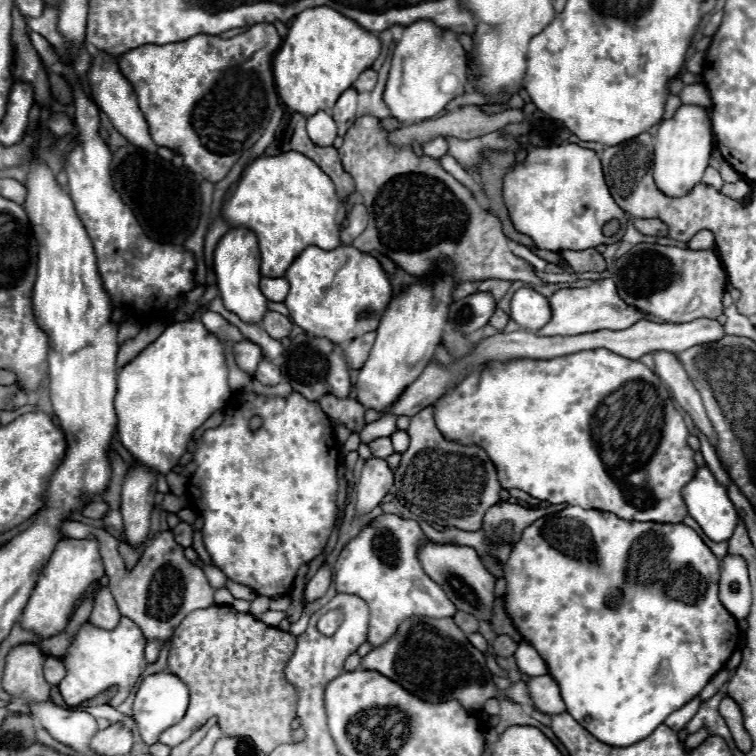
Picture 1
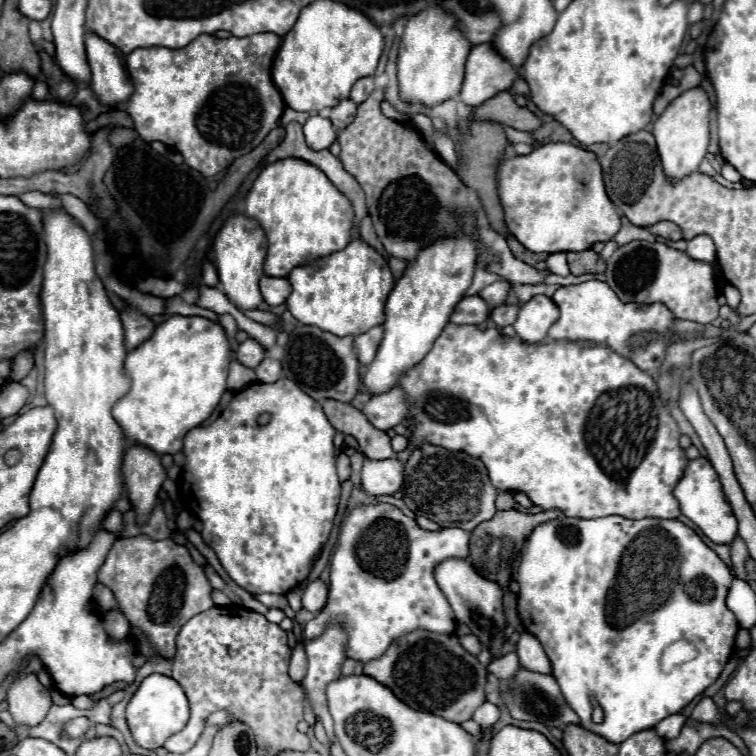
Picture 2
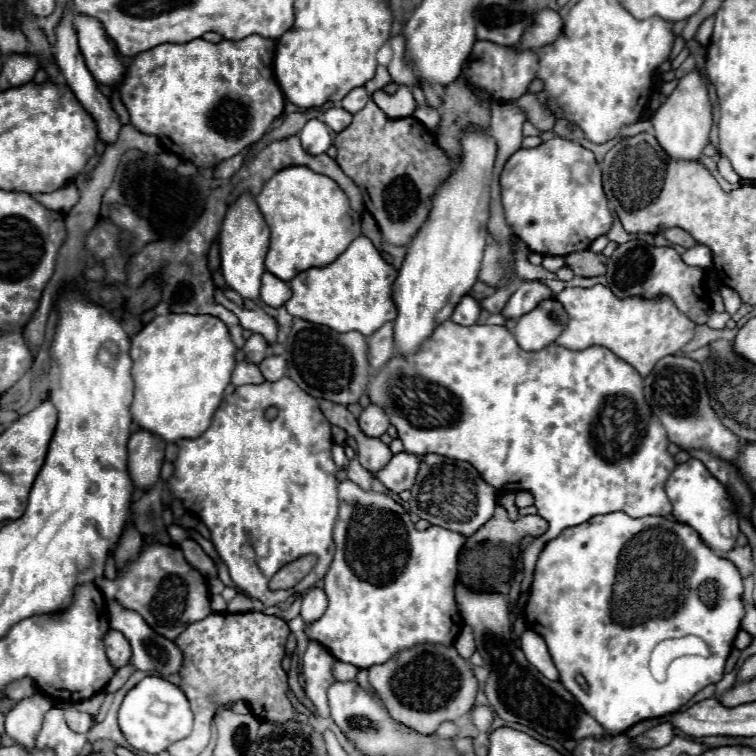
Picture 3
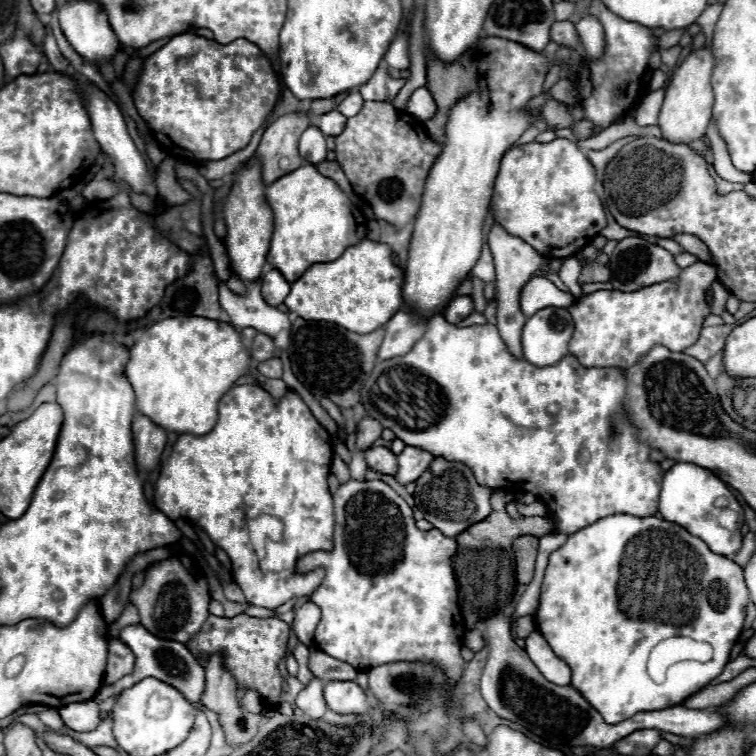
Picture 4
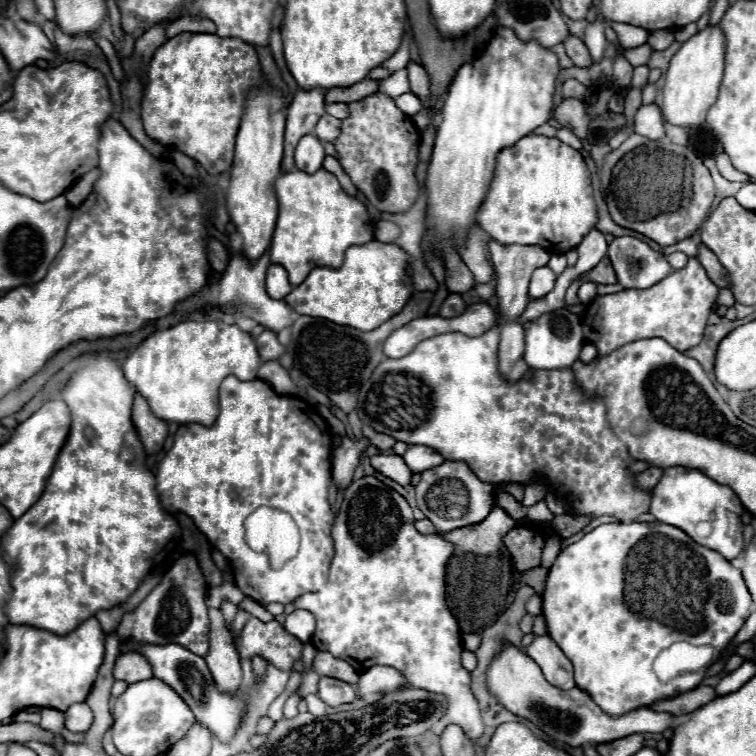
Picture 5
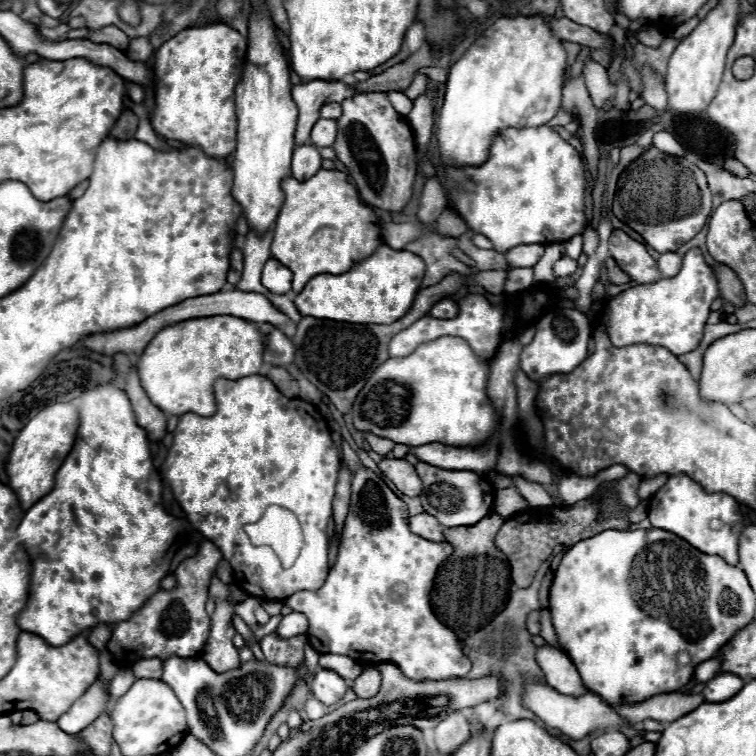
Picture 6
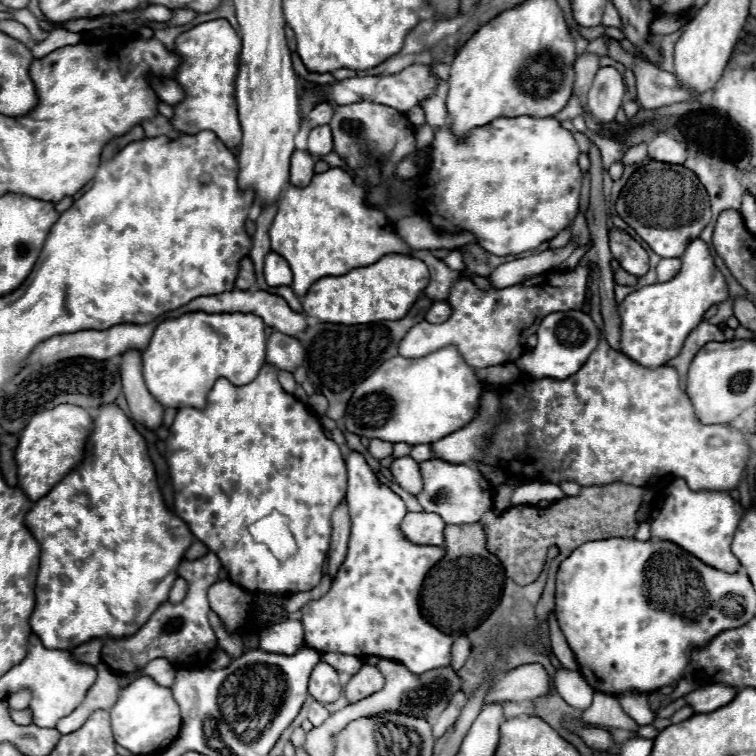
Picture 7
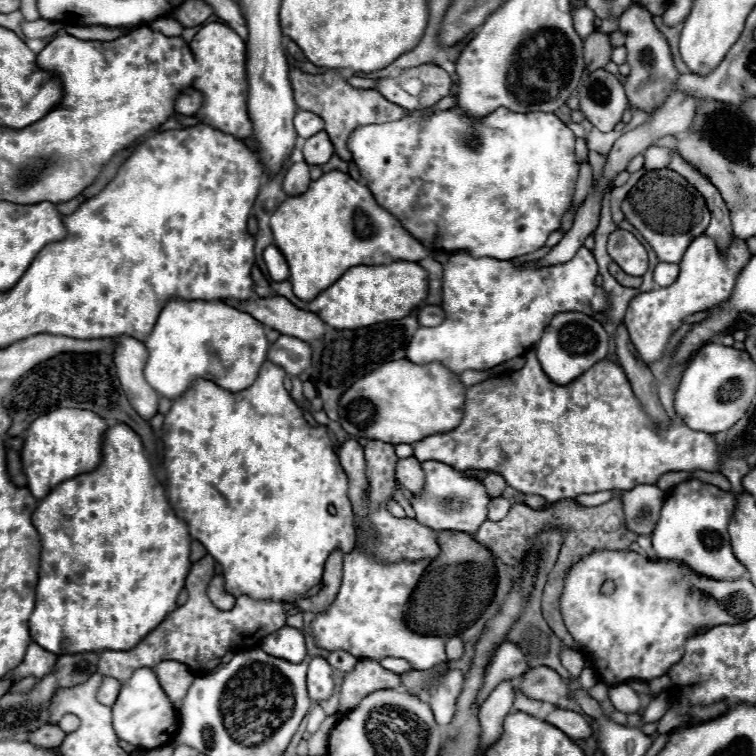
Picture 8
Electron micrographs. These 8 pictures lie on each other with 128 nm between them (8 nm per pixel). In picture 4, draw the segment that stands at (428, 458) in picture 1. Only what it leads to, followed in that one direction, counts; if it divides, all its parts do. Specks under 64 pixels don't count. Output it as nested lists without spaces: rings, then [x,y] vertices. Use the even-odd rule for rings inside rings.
[[[434,458],[430,468],[416,480],[414,502],[424,518],[438,528],[442,534],[454,538],[468,526],[482,522],[490,514],[492,488],[480,486],[468,466],[460,462],[448,462],[444,458]]]

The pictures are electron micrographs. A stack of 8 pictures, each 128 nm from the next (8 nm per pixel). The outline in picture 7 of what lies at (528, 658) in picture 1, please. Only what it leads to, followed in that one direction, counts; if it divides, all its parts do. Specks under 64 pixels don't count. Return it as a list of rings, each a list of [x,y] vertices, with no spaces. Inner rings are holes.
[[[564,668],[558,670],[554,676],[554,688],[574,708],[586,710],[592,704],[594,690],[586,686],[586,680],[578,672],[570,672]]]

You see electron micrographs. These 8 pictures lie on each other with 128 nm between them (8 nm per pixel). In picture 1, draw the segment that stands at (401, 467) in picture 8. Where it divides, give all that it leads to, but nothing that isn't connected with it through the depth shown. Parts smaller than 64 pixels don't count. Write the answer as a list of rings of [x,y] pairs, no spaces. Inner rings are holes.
[[[326,394],[318,402],[320,402],[322,410],[332,420],[336,420],[342,426],[346,426],[348,430],[360,432],[366,426],[366,422],[364,422],[364,410],[366,408],[360,402],[356,402],[356,400],[352,400],[352,398],[340,400],[340,398],[332,396],[332,394]],[[376,438],[374,442],[368,442],[368,448],[376,458],[388,458],[390,454],[394,454],[390,438]]]

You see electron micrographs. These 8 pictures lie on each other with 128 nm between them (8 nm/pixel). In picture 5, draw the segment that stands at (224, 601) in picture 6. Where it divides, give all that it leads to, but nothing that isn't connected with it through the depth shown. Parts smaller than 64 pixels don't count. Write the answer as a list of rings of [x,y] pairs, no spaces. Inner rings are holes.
[[[210,608],[208,614],[210,614],[210,650],[204,660],[218,688],[222,692],[234,692],[242,682],[240,656],[234,646],[234,638],[226,628],[226,620],[222,612]]]

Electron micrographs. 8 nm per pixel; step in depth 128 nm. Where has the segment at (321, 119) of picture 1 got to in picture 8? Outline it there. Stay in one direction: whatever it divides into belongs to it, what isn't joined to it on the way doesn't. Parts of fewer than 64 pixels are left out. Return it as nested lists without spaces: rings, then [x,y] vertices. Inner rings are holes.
[[[296,162],[288,168],[286,176],[284,176],[284,192],[288,196],[294,196],[294,194],[302,194],[308,190],[308,184],[310,184],[310,170],[308,170],[308,164],[306,162]]]

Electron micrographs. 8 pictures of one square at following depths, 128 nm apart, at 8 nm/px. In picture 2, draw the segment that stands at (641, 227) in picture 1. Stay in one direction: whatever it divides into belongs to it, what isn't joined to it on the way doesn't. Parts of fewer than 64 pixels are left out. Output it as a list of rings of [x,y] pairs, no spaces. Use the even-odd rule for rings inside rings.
[[[658,222],[658,224],[650,226],[648,230],[656,236],[662,236],[662,238],[668,238],[668,240],[682,240],[682,230],[672,222]]]

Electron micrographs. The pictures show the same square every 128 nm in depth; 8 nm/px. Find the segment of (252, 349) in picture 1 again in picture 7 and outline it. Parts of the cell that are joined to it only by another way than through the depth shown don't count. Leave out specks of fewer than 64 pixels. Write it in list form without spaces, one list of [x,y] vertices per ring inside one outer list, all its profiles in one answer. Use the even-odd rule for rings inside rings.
[[[274,332],[268,338],[266,344],[266,362],[286,370],[286,372],[294,372],[302,362],[304,362],[306,352],[302,350],[302,344],[296,338],[290,338],[282,332]]]

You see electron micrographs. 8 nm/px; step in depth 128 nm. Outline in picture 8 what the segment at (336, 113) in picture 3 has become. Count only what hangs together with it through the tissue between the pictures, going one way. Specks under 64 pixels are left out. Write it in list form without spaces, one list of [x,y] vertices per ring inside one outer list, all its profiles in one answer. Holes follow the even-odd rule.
[[[324,130],[304,140],[302,152],[304,152],[304,162],[306,164],[314,164],[314,166],[326,164],[332,158],[332,154],[334,154],[330,138],[326,136]]]

